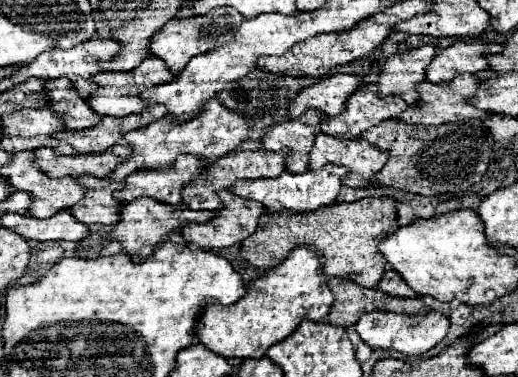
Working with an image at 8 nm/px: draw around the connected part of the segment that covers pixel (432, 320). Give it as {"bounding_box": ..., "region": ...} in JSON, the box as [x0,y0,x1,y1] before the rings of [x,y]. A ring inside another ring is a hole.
{"bounding_box":[356,311,450,355],"region":[[[370,311],[360,317],[356,323],[356,331],[362,337],[366,345],[372,349],[386,349],[386,351],[396,351],[400,355],[422,355],[436,347],[448,333],[450,321],[446,315],[438,311],[422,313],[422,315],[398,315],[398,313],[388,313],[388,311]]]}

